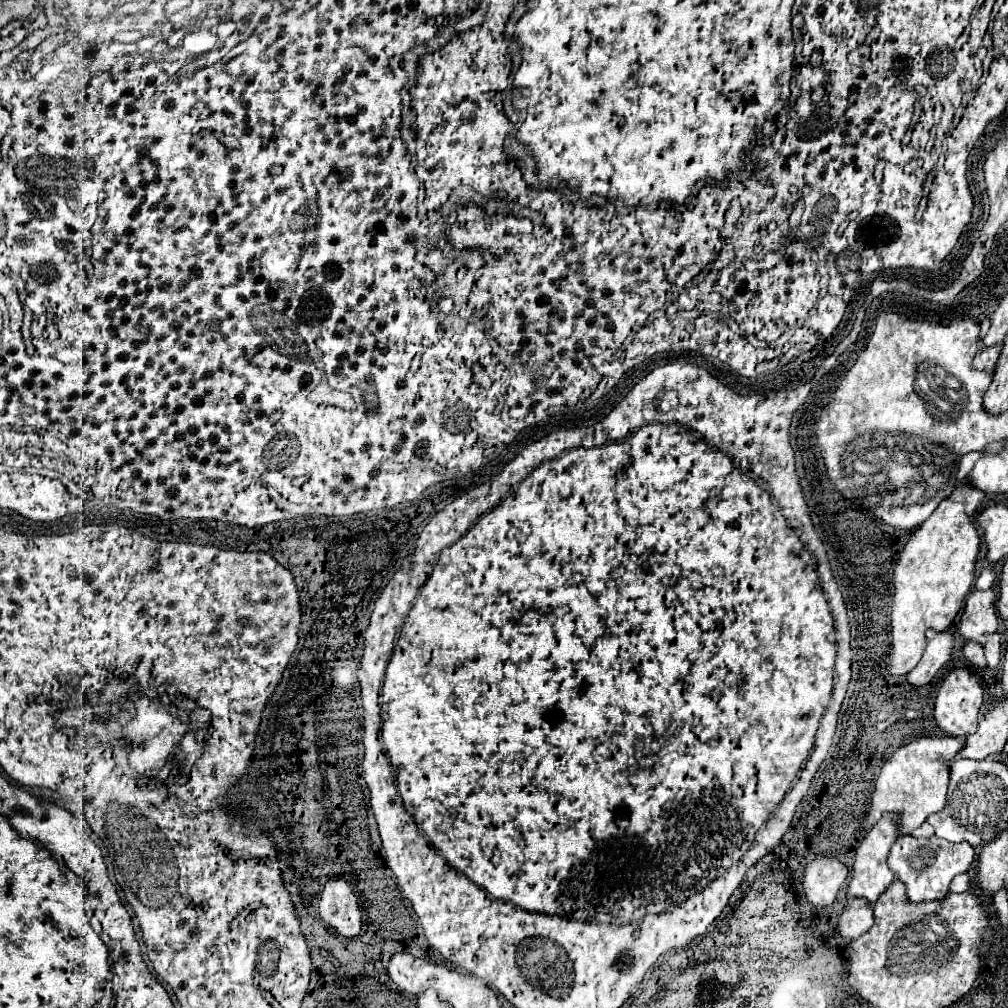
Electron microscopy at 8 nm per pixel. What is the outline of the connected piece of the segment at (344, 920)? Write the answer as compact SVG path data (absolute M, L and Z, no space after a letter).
M330 879L320 895L320 917L342 937L356 937L362 928L362 915L356 901L348 883Z

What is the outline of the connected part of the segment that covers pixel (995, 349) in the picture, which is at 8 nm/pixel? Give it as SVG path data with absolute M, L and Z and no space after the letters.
M1000 343L998 345L992 345L992 347L986 347L986 349L982 349L974 359L982 359L984 363L976 363L974 361L974 367L976 369L984 369L984 371L992 371L994 367L996 367L996 359L998 359L998 355L1000 355Z

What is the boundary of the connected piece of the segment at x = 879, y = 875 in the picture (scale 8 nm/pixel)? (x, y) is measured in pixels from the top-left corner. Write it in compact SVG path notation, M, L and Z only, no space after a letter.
M886 815L884 819L880 819L870 831L868 835L864 837L864 841L860 843L860 847L856 849L856 859L854 859L854 871L852 871L852 877L846 885L846 895L848 897L862 897L868 901L868 905L876 903L878 895L894 881L892 879L892 871L888 871L888 865L886 865L886 857L888 857L888 851L892 847L892 843L898 839L898 827L892 819L892 815Z

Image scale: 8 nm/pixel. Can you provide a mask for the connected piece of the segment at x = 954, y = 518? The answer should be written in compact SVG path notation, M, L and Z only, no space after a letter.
M968 453L960 459L958 487L946 497L936 511L912 533L894 567L894 587L890 589L891 650L890 675L904 677L920 661L926 643L926 631L946 631L952 625L952 603L964 603L974 583L974 567L980 551L980 535L976 531L974 515L984 493L968 487L966 475L972 471L980 453Z

